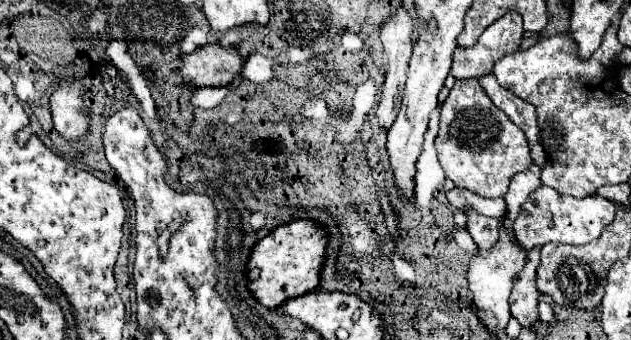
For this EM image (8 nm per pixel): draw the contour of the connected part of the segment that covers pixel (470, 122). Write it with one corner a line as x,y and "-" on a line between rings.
456,80
440,112
440,132
436,136
436,150
446,176
458,188
470,188
486,198
502,198
508,190
510,178
532,164
530,148
524,132
482,96
478,80

